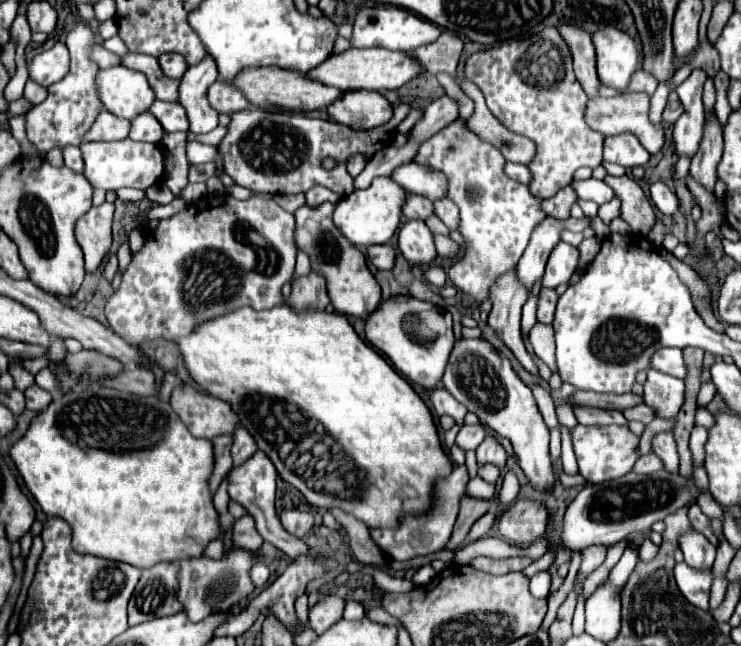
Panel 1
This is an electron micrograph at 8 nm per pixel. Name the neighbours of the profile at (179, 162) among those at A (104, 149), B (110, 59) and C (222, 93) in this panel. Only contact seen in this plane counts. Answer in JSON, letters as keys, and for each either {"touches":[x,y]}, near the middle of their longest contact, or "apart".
{"A":{"touches":[164,161]},"B":"apart","C":"apart"}

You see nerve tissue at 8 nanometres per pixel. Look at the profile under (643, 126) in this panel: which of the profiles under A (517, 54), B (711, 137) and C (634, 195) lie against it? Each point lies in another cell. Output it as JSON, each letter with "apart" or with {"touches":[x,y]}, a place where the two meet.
{"A":{"touches":[587,122]},"B":"apart","C":"apart"}

